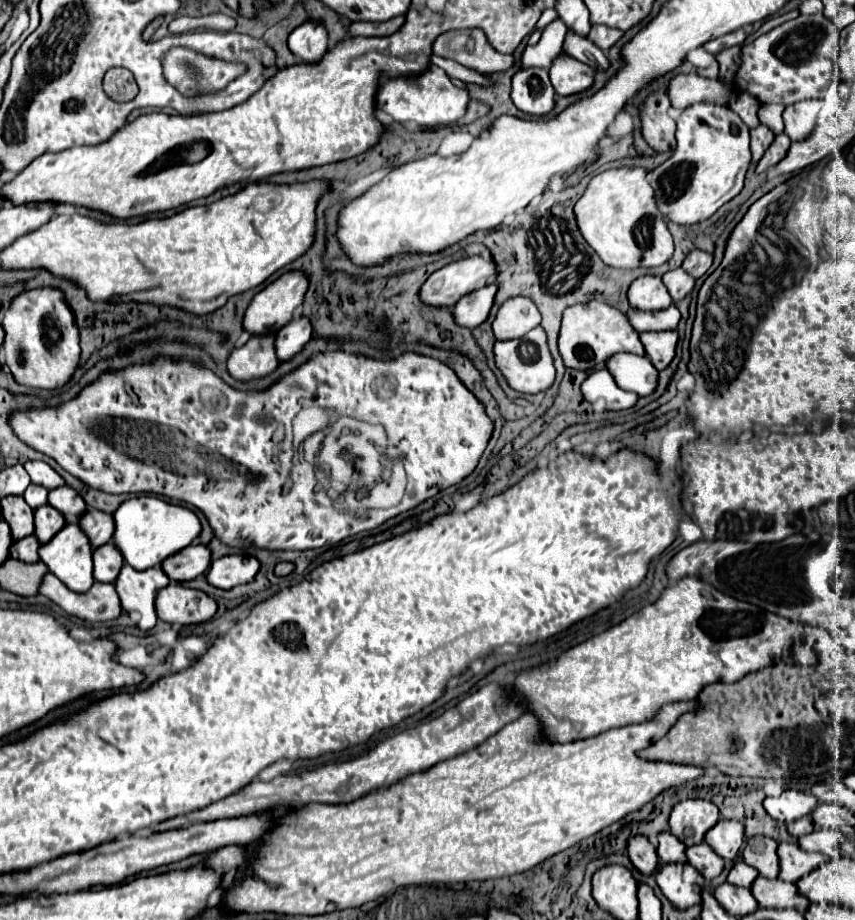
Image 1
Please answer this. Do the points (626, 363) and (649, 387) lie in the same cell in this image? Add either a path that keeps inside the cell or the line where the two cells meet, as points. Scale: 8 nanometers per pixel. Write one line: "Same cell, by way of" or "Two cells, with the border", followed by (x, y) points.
Same cell, by way of (647, 386)

